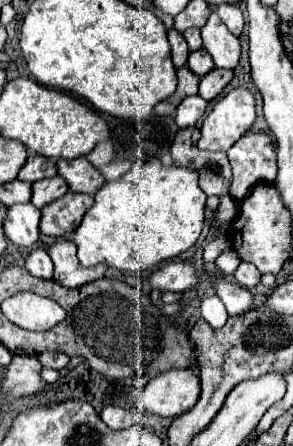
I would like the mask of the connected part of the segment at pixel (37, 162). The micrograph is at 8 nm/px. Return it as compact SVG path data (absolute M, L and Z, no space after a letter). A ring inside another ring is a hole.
M29 155L27 163L19 171L19 179L29 181L29 183L35 183L39 179L47 179L53 175L57 175L55 161L49 157L41 157L41 155Z

